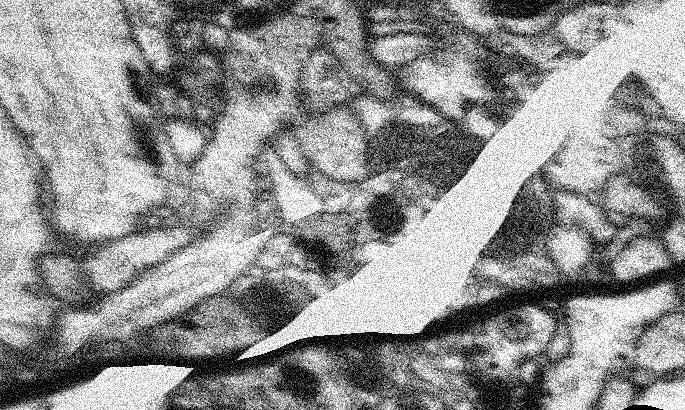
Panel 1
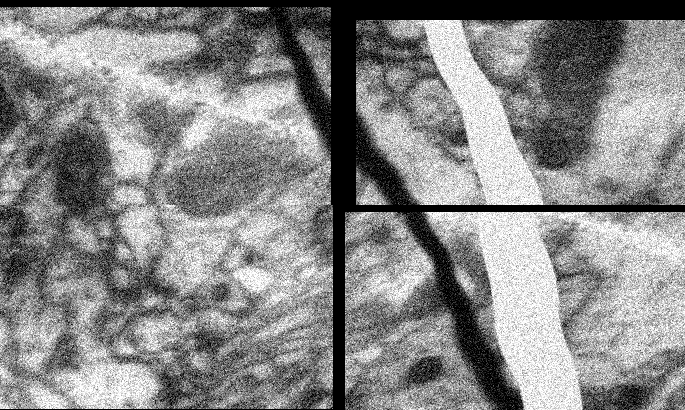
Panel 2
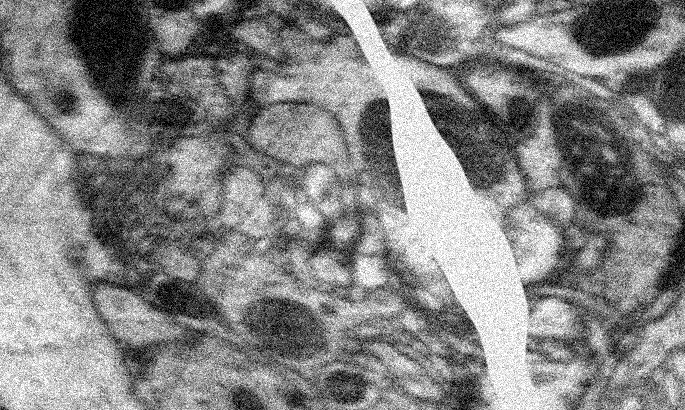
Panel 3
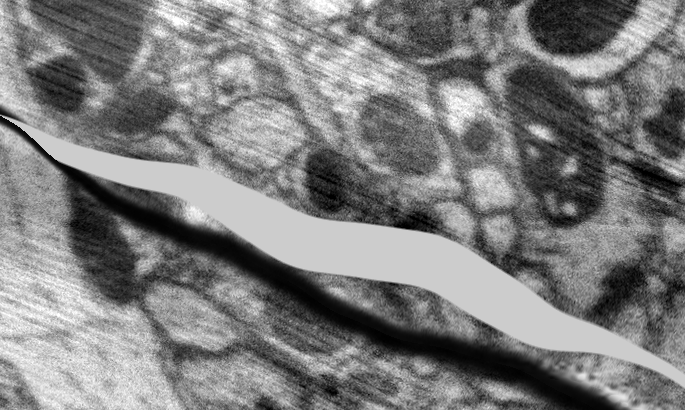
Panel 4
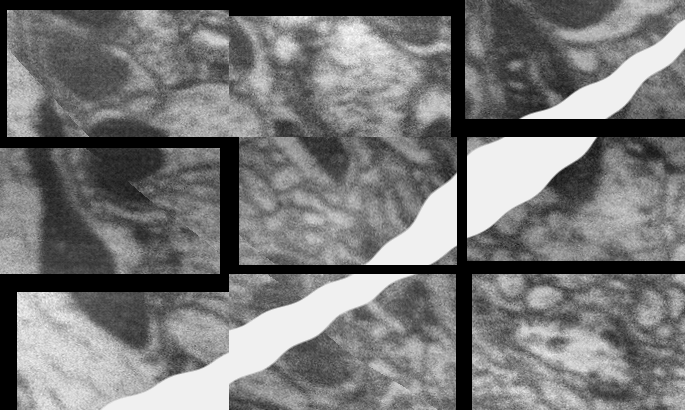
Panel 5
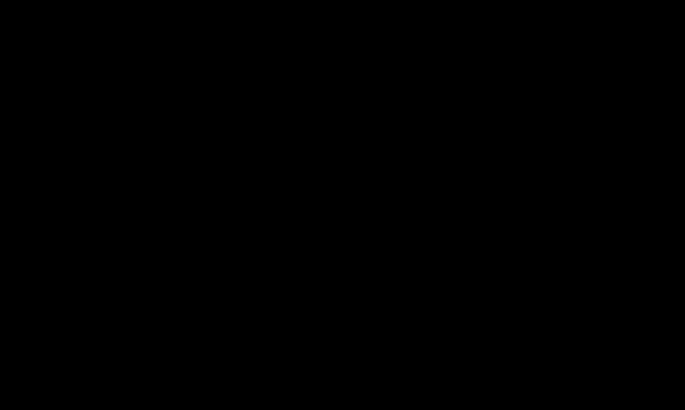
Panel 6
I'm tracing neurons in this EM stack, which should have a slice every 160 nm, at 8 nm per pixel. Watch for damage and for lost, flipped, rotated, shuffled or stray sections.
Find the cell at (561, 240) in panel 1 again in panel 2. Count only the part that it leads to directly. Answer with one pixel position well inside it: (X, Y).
(139, 226)

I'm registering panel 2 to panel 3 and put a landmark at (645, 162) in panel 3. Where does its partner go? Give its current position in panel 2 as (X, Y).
(39, 171)

